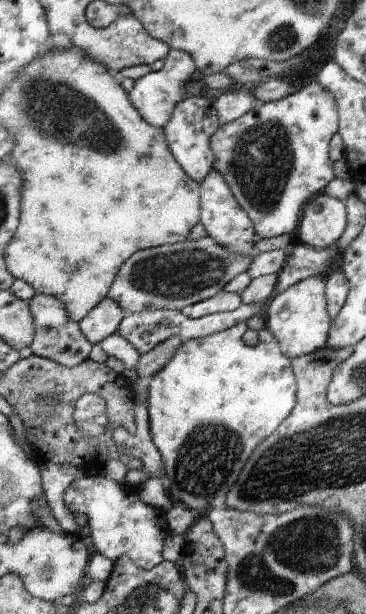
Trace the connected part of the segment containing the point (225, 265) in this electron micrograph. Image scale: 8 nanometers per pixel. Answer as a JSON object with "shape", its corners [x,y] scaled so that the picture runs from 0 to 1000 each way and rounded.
{"shape":[[[568,383],[557,389],[514,389],[478,397],[454,397],[421,406],[399,406],[399,409],[377,409],[377,412],[366,412],[355,422],[336,428],[311,453],[309,463],[301,466],[292,484],[331,500],[342,516],[350,511],[393,508],[399,503],[410,507],[495,505],[508,498],[577,485],[598,474],[612,472],[612,466],[628,461],[645,448],[675,441],[697,414],[702,410],[691,410],[689,417],[637,414],[631,409],[596,399]]]}

